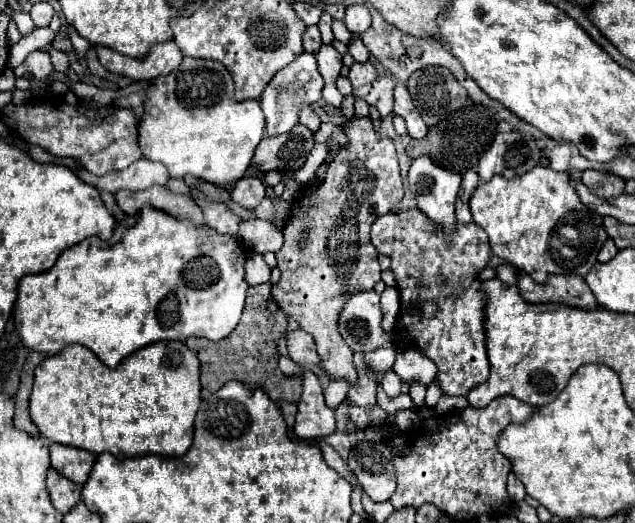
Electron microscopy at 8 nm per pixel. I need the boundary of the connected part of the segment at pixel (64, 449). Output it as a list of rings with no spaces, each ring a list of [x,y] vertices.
[[[50,444],[50,460],[52,460],[52,468],[56,468],[58,474],[64,474],[64,478],[76,484],[84,484],[88,480],[96,456],[80,448]]]

